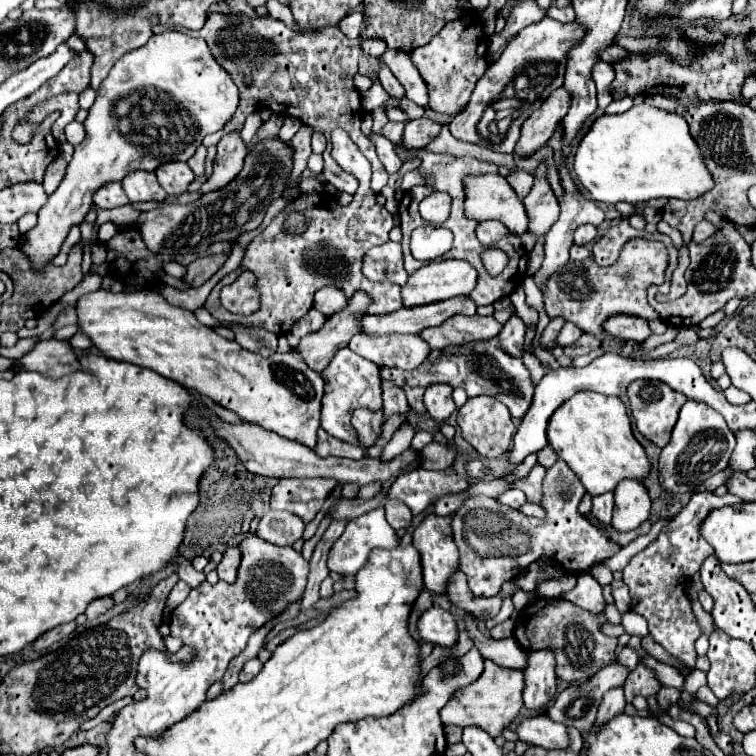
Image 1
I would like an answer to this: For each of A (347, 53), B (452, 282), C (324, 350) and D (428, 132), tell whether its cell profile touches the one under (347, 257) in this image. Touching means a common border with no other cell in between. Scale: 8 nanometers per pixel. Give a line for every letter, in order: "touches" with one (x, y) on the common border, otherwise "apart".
A: touches (351, 140)
B: touches (400, 297)
C: touches (364, 293)
D: apart

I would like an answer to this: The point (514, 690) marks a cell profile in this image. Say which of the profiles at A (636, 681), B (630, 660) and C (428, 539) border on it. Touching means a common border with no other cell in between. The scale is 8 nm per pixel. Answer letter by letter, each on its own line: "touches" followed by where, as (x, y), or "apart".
A: apart
B: apart
C: apart

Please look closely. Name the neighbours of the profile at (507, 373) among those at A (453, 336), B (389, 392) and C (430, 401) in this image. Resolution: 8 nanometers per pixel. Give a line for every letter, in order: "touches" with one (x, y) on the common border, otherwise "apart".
A: touches (479, 341)
B: touches (398, 386)
C: touches (428, 386)

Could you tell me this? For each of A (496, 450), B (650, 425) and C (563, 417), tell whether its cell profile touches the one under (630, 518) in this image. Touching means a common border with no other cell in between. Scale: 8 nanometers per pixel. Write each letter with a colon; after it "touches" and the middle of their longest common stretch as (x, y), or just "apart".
A: apart
B: apart
C: touches (627, 478)

